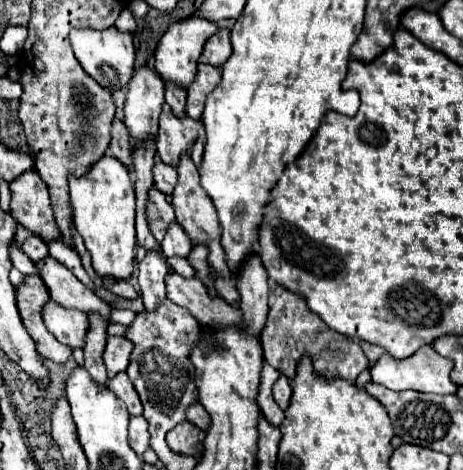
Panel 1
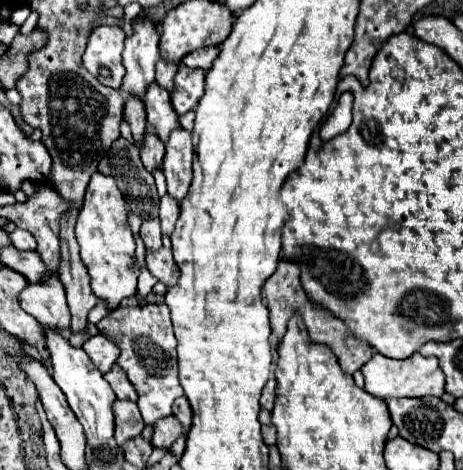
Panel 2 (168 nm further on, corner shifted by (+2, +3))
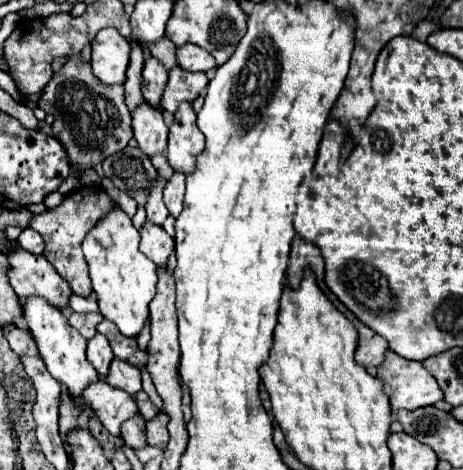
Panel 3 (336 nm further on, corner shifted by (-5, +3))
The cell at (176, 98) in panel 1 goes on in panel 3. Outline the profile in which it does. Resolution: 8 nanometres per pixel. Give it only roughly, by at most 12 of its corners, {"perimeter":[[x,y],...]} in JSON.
{"perimeter":[[165,37],[151,55],[157,57],[167,69],[177,65],[175,43]]}

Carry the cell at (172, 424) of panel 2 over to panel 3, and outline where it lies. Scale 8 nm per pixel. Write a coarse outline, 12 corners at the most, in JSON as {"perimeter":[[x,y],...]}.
{"perimeter":[[161,411],[147,421],[147,443],[165,447],[167,415]]}

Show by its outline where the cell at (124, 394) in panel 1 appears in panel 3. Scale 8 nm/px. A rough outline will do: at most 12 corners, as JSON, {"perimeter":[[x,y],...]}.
{"perimeter":[[113,359],[107,383],[135,395],[141,373],[131,363]]}

